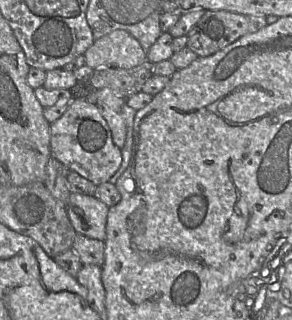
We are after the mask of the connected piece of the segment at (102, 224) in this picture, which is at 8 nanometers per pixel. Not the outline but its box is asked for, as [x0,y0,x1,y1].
[66,193,109,242]

